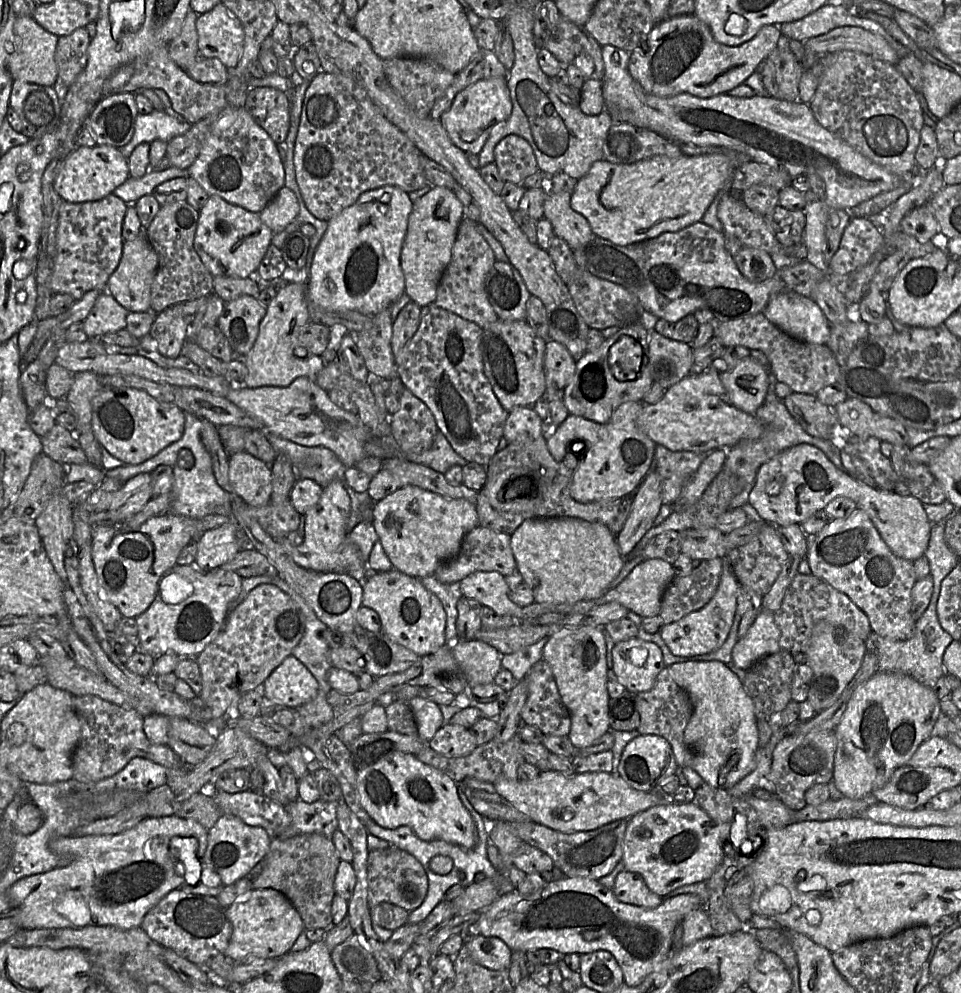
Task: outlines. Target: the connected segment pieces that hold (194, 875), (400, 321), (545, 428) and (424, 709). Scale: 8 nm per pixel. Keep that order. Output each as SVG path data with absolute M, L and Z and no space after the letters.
M174 837L170 841L173 858L178 862L185 883L196 884L200 879L201 864L196 855L197 840L193 837Z
M414 302L402 308L392 322L391 348L394 357L408 344L420 324L421 306Z
M516 407L508 412L504 424L504 440L511 443L521 434L547 438L555 427L557 426L545 424L532 407Z
M420 696L410 699L407 704L413 713L419 737L429 743L443 725L439 706Z

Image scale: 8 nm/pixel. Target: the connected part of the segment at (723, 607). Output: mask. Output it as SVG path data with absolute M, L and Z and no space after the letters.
M724 559L720 583L712 599L703 608L661 627L659 633L672 654L686 657L718 650L726 641L733 625L740 586L728 560Z

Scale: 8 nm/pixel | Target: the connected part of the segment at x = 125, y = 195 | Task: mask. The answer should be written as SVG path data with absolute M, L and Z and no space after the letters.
M170 166L166 170L150 170L139 178L129 178L118 186L112 194L125 201L128 205L133 205L144 195L153 194L154 190L161 183L176 178L188 177L187 170Z

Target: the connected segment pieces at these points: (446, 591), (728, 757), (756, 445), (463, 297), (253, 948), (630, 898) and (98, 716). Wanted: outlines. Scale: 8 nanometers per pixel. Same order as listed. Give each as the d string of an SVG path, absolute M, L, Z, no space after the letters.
M433 575L420 578L423 586L432 592L441 602L446 613L446 645L454 646L458 641L457 635L457 602L463 596L460 583L445 584L439 582Z
M688 661L668 667L673 680L684 689L693 701L694 711L684 731L684 742L692 750L692 768L705 783L713 787L730 789L755 767L759 749L759 732L755 705L742 681L721 661Z
M768 369L766 373L769 377L768 391L763 404L754 414L764 425L764 433L755 440L743 441L727 451L724 470L729 471L744 481L744 488L732 499L730 509L743 507L748 504L749 494L755 484L758 470L763 464L781 452L799 444L809 444L818 448L837 468L844 470L841 451L831 441L811 436L803 430L800 424L790 415L783 402L776 398L775 376L772 369Z
M467 217L460 221L451 260L437 286L433 304L461 318L477 324L480 328L496 322L499 318L490 305L484 283L496 258L490 245L477 230L477 223Z
M254 889L242 900L227 908L226 916L232 925L232 934L224 955L231 961L251 958L280 958L288 953L298 936L305 931L303 920L291 901L280 891Z
M627 870L617 875L612 891L619 901L645 908L655 908L663 900L649 889L639 873Z
M95 695L74 696L73 706L81 723L81 736L72 758L75 781L94 784L115 775L135 757L146 758L167 768L183 765L180 756L168 745L149 741L143 730L144 717L137 711Z

